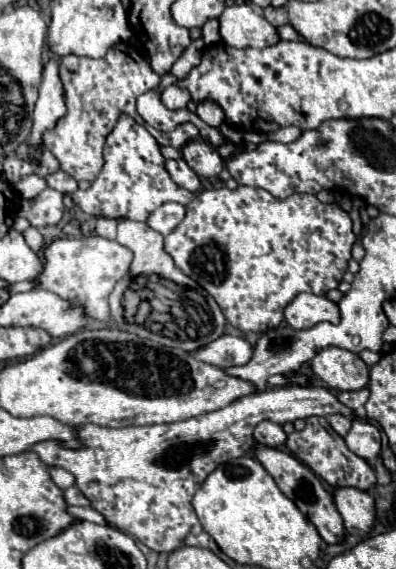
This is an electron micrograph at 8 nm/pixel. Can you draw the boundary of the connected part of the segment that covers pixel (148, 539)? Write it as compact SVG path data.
M290 385L240 397L198 419L192 417L176 423L122 429L82 425L76 429L80 443L76 449L48 439L32 445L28 451L34 451L48 467L62 467L72 473L76 479L74 487L88 497L92 507L102 513L110 525L140 539L152 551L170 553L184 545L188 533L196 529L198 535L202 531L190 503L192 495L218 465L242 457L252 449L252 431L260 421L268 419L284 425L312 415L326 417L332 413L352 417L352 411L328 389Z

